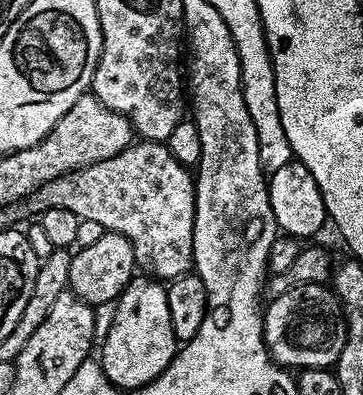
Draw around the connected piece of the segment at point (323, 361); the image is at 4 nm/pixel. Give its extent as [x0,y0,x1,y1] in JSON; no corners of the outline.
[264,283,347,369]

